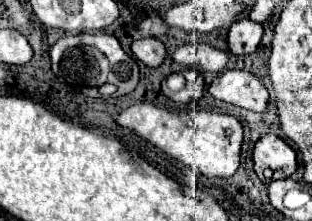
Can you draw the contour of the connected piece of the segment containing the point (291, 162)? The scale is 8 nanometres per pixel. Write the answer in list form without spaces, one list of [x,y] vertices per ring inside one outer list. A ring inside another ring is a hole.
[[[264,135],[256,141],[254,147],[254,171],[262,179],[262,171],[270,167],[274,169],[272,179],[286,179],[296,171],[296,153],[294,149],[280,139],[278,135]]]

